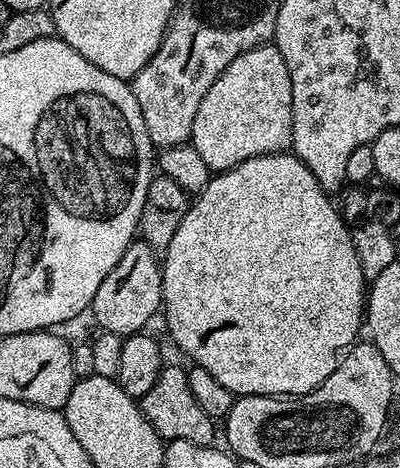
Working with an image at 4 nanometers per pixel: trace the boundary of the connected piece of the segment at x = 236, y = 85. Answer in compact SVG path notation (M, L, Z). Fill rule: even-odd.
M274 45L254 47L236 57L209 85L209 93L201 97L197 117L193 117L189 142L212 173L228 171L253 157L286 152L291 145L292 121L293 89L285 57Z

